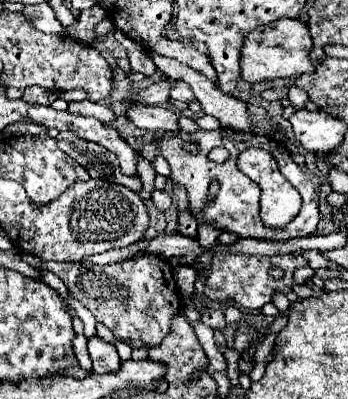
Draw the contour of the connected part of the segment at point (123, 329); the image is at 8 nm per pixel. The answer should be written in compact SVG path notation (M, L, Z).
M22 255L22 259L34 269L48 269L56 273L68 287L70 295L92 311L98 323L106 325L116 339L136 341L136 347L160 345L160 341L170 333L172 315L180 310L181 301L178 299L172 267L158 255L142 255L110 265L80 263L80 267L76 263L42 261L34 255Z

